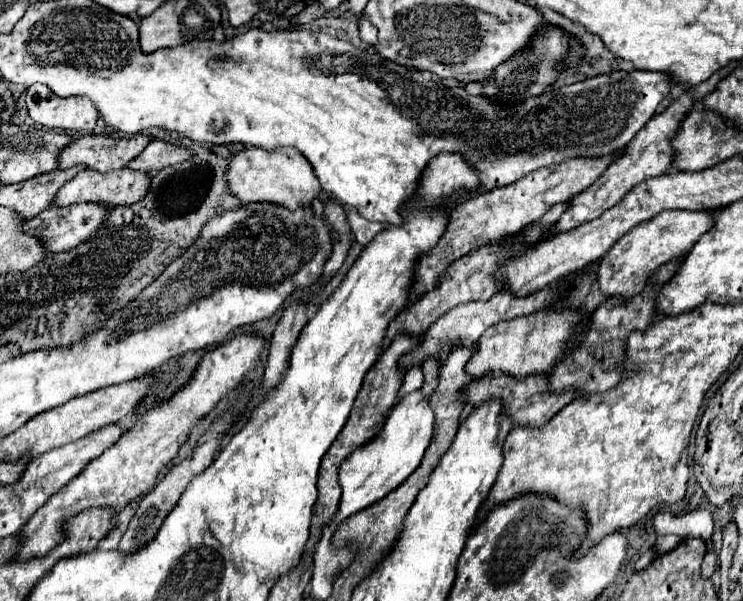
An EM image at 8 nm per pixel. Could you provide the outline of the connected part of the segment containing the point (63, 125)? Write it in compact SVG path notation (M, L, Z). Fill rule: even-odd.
M37 83L27 89L27 109L35 123L49 129L91 131L97 123L97 109L89 99L57 97L49 87Z

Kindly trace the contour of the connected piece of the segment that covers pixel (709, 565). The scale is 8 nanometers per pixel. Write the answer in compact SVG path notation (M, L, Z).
M709 551L703 559L703 567L701 567L701 573L703 577L711 577L713 571L715 571L715 565L717 565L717 553L715 551Z

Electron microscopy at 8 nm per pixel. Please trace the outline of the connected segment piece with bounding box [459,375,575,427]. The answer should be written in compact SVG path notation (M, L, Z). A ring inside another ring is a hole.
M487 375L485 379L473 379L465 383L465 387L459 389L459 397L465 401L465 405L479 407L485 401L501 399L505 405L503 411L511 419L513 425L521 427L541 427L545 425L557 411L561 411L567 403L575 399L575 395L549 395L545 391L545 375L529 375L525 379L509 379L509 375Z

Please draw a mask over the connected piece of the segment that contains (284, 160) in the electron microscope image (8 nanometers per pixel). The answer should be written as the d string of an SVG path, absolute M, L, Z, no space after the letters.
M247 147L233 155L225 177L231 193L237 195L241 203L275 203L287 207L289 211L295 211L299 207L311 207L321 193L321 185L311 163L297 149L289 147L281 151Z

